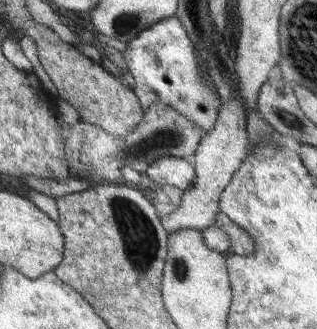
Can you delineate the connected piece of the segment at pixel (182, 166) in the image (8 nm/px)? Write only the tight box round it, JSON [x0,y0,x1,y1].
[146,156,197,191]

